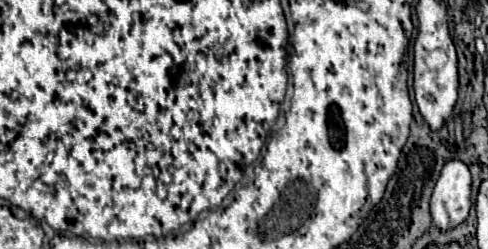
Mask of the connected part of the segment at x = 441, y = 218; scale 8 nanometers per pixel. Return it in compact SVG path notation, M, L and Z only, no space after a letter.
M450 159L444 163L430 199L430 211L436 227L446 231L468 217L472 205L470 183L470 169L464 161Z

